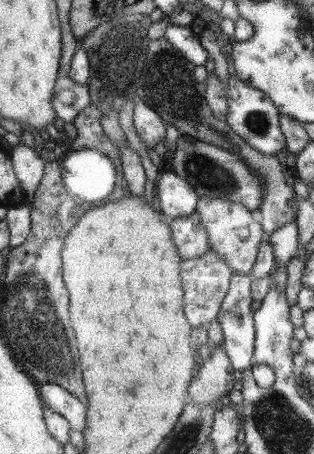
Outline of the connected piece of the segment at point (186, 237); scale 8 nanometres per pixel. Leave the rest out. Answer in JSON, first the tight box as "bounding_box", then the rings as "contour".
{"bounding_box":[171,211,213,260],"contour":[[[197,211],[191,216],[175,218],[171,221],[171,229],[174,232],[174,240],[177,241],[175,247],[178,248],[179,256],[182,256],[183,260],[199,257],[213,250]]]}

